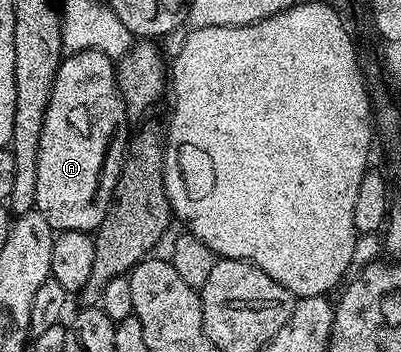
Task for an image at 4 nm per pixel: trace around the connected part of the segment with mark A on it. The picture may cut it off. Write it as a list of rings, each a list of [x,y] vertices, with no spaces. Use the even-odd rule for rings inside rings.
[[[97,49],[82,50],[65,55],[56,72],[54,86],[50,90],[50,102],[46,106],[46,118],[42,122],[42,138],[38,138],[38,190],[35,211],[50,222],[57,233],[95,233],[100,226],[101,205],[94,199],[97,168],[100,168],[104,144],[120,116],[120,103],[112,87],[113,59]]]

